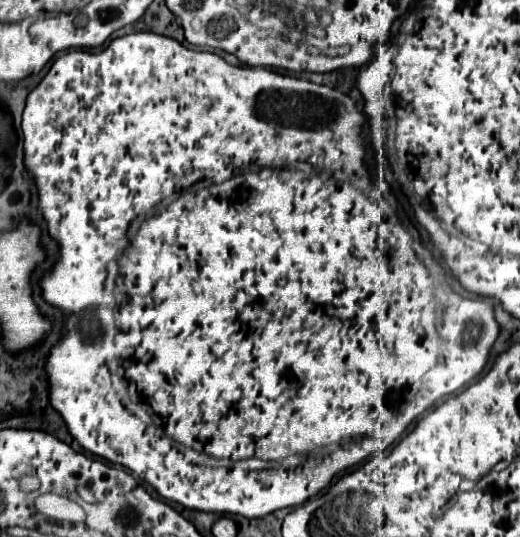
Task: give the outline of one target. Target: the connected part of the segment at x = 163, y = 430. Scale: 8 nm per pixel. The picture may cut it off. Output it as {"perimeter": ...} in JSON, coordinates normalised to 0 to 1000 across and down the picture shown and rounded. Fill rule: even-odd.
{"perimeter":[[[265,60],[265,63],[250,63],[250,67],[235,67],[235,71],[223,71],[212,78],[208,89],[200,93],[188,93],[188,97],[165,97],[165,93],[138,93],[138,97],[127,97],[119,101],[96,127],[96,134],[81,145],[81,153],[54,175],[54,186],[50,186],[50,205],[46,205],[46,220],[42,220],[42,242],[46,242],[46,302],[50,302],[50,313],[62,320],[65,335],[69,335],[69,346],[73,346],[73,365],[77,365],[77,387],[81,387],[81,399],[85,399],[85,410],[88,410],[88,421],[92,421],[92,436],[115,454],[115,484],[112,492],[81,518],[77,533],[81,533],[81,551],[88,562],[104,566],[108,559],[115,559],[115,574],[123,581],[150,581],[150,577],[162,577],[177,566],[192,566],[192,547],[200,547],[200,521],[204,521],[204,510],[208,510],[208,488],[215,484],[231,484],[227,495],[231,495],[231,518],[227,518],[227,536],[219,544],[223,551],[223,562],[227,562],[227,577],[219,581],[219,596],[223,596],[223,611],[227,611],[227,622],[215,626],[215,633],[204,633],[204,629],[188,629],[185,637],[177,641],[165,641],[158,633],[158,626],[142,615],[135,615],[96,655],[92,670],[88,670],[88,693],[92,693],[92,708],[96,708],[96,749],[100,756],[119,771],[123,786],[131,790],[131,801],[135,808],[177,845],[215,860],[215,864],[235,864],[238,872],[246,872],[250,879],[258,879],[265,890],[273,890],[277,898],[285,898],[288,905],[300,909],[300,916],[312,924],[312,927],[323,927],[323,931],[335,931],[358,946],[369,946],[369,950],[392,950],[392,953],[419,953],[419,957],[462,957],[462,961],[473,961],[473,965],[504,965],[535,946],[562,946],[562,942],[577,942],[585,939],[596,924],[612,920],[619,909],[635,905],[640,890],[646,885],[654,885],[662,875],[669,875],[681,868],[681,864],[694,864],[723,844],[737,842],[750,829],[765,818],[781,797],[800,780],[804,767],[815,767],[827,756],[831,756],[837,745],[846,745],[862,734],[873,734],[881,730],[888,719],[904,715],[904,708],[912,708],[935,682],[938,674],[938,659],[942,659],[942,648],[950,641],[950,633],[958,629],[958,600],[950,596],[948,564],[937,557],[912,555],[904,549],[904,544],[892,540],[885,527],[862,507],[862,503],[846,495],[846,484],[827,473],[827,464],[821,458],[802,425],[796,421],[777,423],[771,413],[765,413],[758,391],[750,387],[750,380],[738,369],[737,358],[754,358],[750,345],[742,339],[737,322],[715,328],[713,317],[710,317],[712,283],[706,276],[702,253],[702,231],[704,216],[696,212],[696,205],[685,201],[685,194],[677,190],[677,182],[669,182],[665,175],[642,168],[642,164],[631,164],[631,160],[615,160],[615,156],[604,156],[604,153],[588,153],[588,149],[573,149],[573,145],[558,145],[558,142],[546,142],[546,138],[535,138],[535,134],[523,134],[523,130],[512,130],[512,127],[481,125],[481,123],[446,123],[438,115],[431,115],[423,104],[408,101],[408,97],[381,97],[381,93],[365,93],[365,89],[354,89],[350,82],[342,82],[335,71],[323,71],[323,67],[308,67],[308,63],[292,63],[292,60]],[[573,302],[585,302],[585,305],[596,305],[608,320],[615,324],[585,324],[581,317],[569,313]],[[304,384],[312,384],[300,402],[292,406],[281,406],[273,413],[273,421],[265,425],[262,439],[254,451],[246,451],[242,443],[242,432],[254,417],[258,406],[265,402],[285,402],[292,399]],[[842,577],[854,577],[854,607],[846,607],[846,626],[842,626],[842,603],[846,603],[846,588]],[[558,845],[592,845],[588,853],[588,864],[581,868],[565,868],[565,872],[508,872],[508,875],[496,875],[488,857],[481,860],[462,860],[469,853],[504,853],[504,857],[546,857],[550,849]]]}

